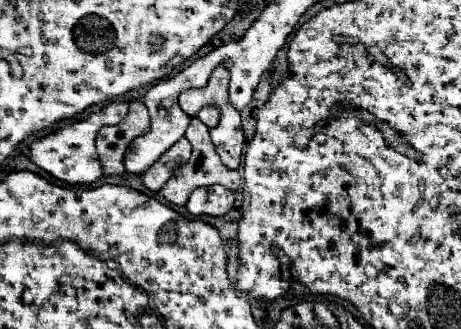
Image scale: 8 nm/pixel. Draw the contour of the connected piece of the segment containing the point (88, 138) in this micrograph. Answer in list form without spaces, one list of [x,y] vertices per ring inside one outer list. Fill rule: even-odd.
[[[112,101],[106,107],[102,107],[100,111],[84,117],[82,121],[76,123],[68,123],[64,127],[60,127],[58,131],[36,139],[30,145],[30,161],[40,167],[42,171],[50,173],[54,179],[70,183],[70,185],[82,185],[82,183],[94,183],[96,179],[102,177],[102,167],[100,161],[96,157],[96,147],[94,147],[94,139],[100,131],[100,127],[106,125],[116,125],[120,123],[124,117],[128,115],[128,103],[124,101]]]

